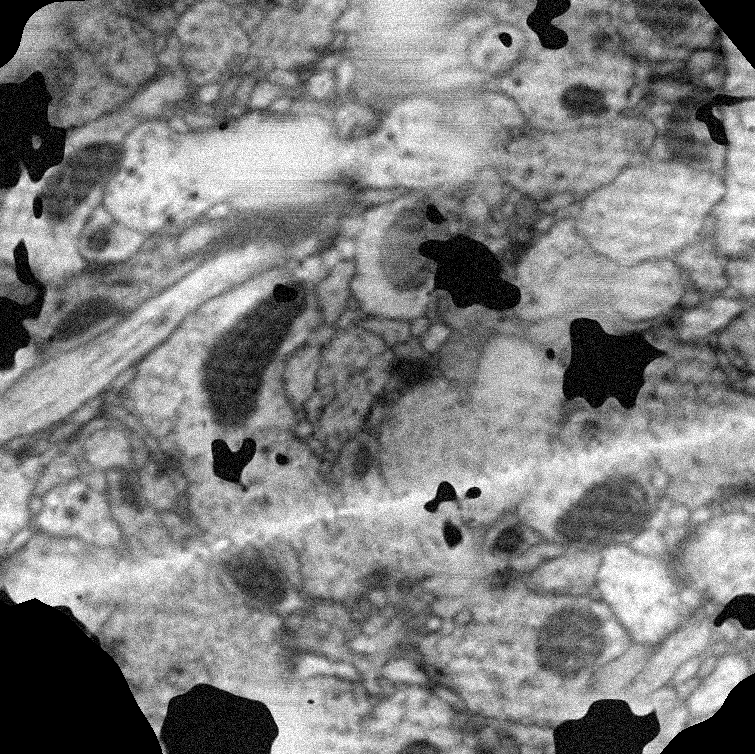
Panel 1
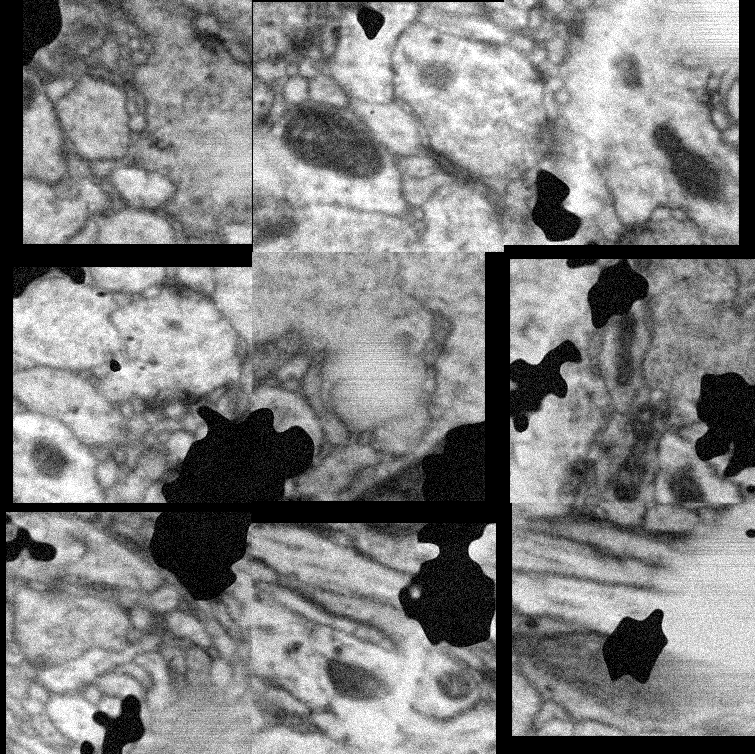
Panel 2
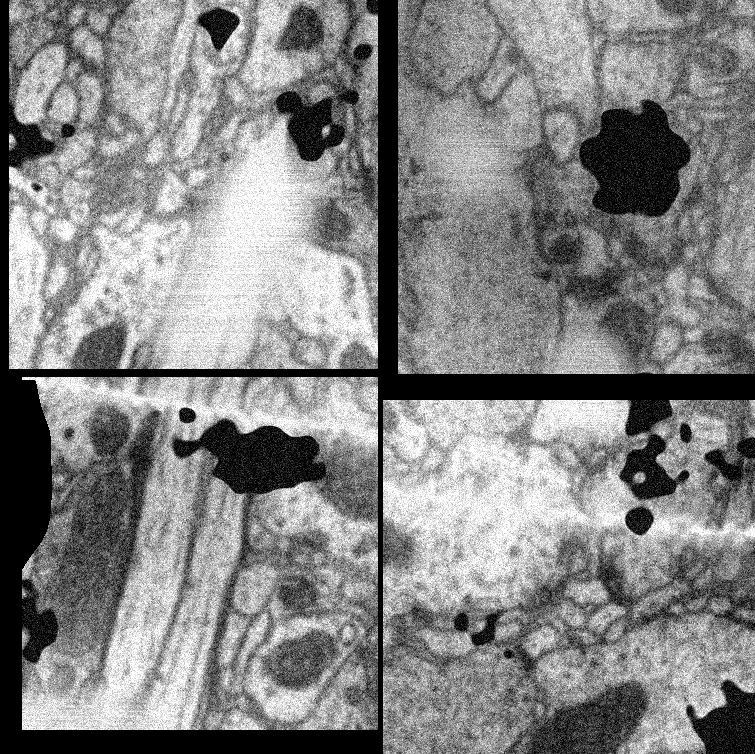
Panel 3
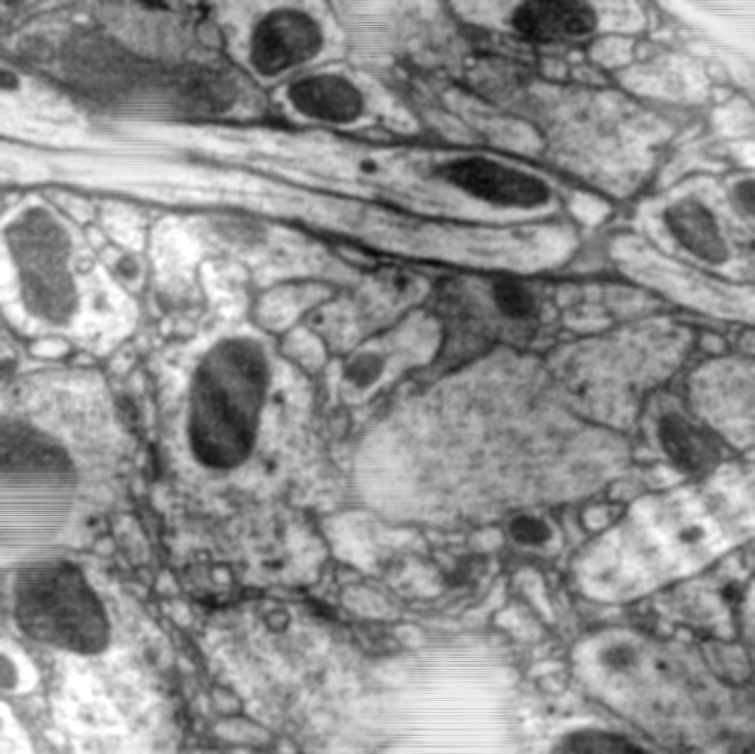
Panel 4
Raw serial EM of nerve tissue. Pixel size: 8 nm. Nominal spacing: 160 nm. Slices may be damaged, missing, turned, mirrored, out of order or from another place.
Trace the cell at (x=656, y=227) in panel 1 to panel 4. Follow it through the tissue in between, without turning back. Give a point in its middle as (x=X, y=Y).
(x=744, y=400)

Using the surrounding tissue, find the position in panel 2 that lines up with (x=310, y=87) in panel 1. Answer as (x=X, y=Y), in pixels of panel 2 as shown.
(x=209, y=640)

